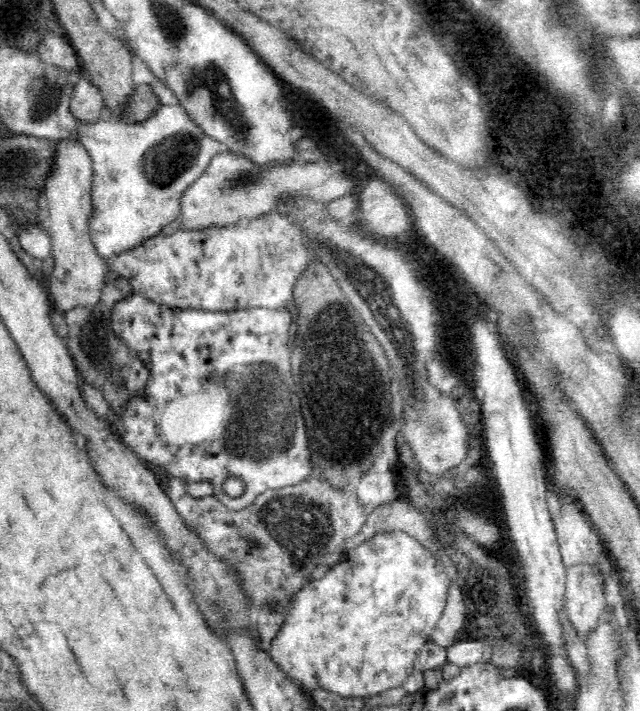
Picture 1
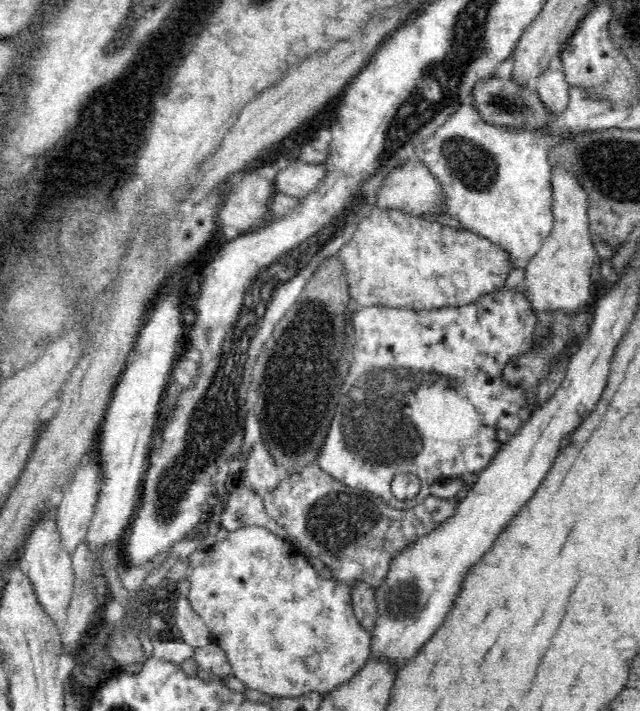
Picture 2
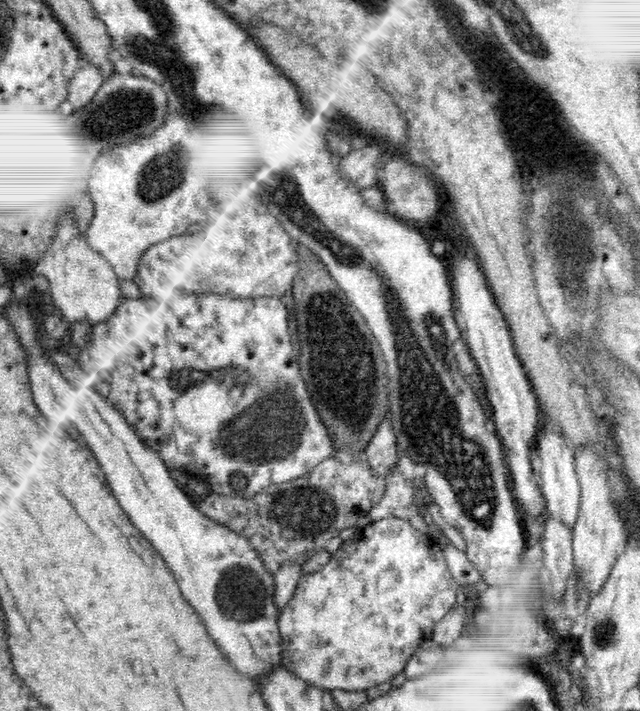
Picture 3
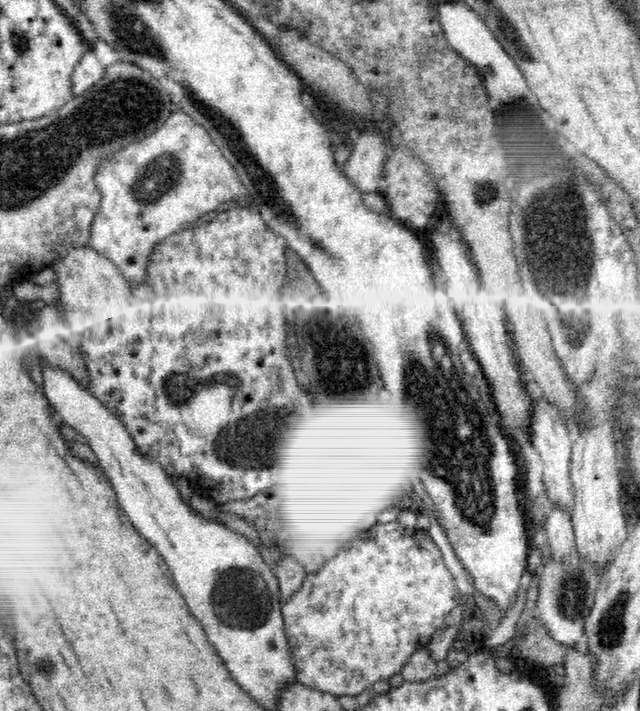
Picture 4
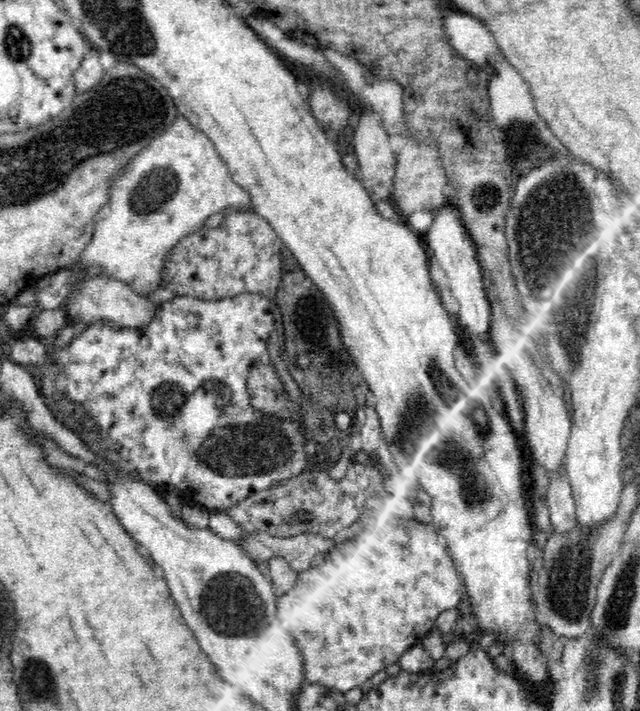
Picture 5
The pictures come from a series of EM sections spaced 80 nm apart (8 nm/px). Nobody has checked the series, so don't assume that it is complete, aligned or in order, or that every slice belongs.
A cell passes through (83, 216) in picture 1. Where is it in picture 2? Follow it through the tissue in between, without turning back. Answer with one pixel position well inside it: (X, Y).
(559, 277)

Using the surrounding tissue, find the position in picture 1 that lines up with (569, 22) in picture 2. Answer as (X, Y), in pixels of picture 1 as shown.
(70, 22)

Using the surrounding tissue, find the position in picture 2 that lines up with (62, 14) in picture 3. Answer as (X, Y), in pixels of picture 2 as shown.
(573, 9)

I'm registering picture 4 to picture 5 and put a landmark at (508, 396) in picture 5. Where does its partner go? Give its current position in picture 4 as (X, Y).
(509, 402)

